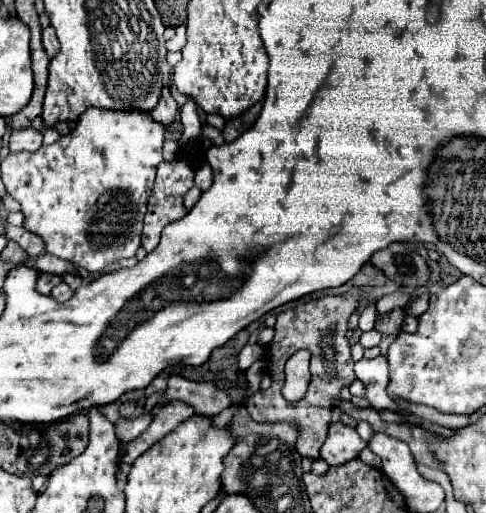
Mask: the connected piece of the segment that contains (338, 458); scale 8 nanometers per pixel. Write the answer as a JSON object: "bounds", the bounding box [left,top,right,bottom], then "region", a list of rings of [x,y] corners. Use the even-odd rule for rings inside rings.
{"bounds":[321,423,367,465],"region":[[[333,423],[327,433],[327,441],[321,447],[321,459],[331,465],[343,465],[351,459],[357,459],[367,443],[357,435],[357,431],[343,423]]]}

